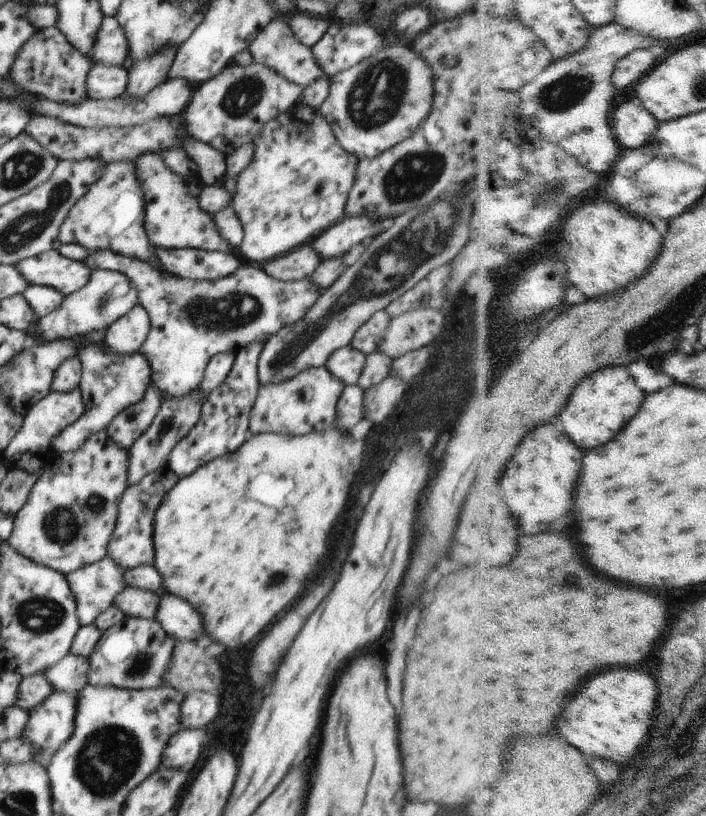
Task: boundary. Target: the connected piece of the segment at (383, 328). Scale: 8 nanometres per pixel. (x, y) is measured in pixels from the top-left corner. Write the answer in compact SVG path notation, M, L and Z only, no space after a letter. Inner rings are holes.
M386 309L375 312L368 318L368 322L356 331L351 345L365 355L376 352L380 342L384 340L390 320L391 316Z

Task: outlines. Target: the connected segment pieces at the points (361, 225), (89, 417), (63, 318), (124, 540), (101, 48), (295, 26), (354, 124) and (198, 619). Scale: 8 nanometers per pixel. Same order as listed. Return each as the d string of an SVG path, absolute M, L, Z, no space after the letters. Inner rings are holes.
M352 216L352 218L344 218L340 224L330 226L316 240L310 240L312 242L310 248L320 252L321 262L332 260L332 258L342 258L346 257L350 250L354 254L354 246L372 234L374 234L374 224L370 218Z
M102 343L86 344L78 350L76 358L82 365L82 378L78 387L84 403L84 414L52 440L52 444L50 444L50 450L53 451L51 458L65 452L76 452L76 449L80 448L90 436L105 430L116 414L120 414L126 408L140 402L142 396L146 394L148 386L152 383L150 364L140 352L114 354L106 348L102 348Z
M104 269L93 270L84 288L63 297L63 303L56 310L38 318L34 328L34 338L38 340L45 338L47 343L106 330L113 322L139 304L138 299L136 288L124 273Z
M152 471L144 476L138 484L128 484L124 494L118 502L118 516L116 516L116 530L112 532L110 544L106 548L106 557L112 558L122 568L131 569L146 564L152 564L154 560L154 544L152 544L152 532L154 532L154 514L158 506L162 504L164 496L168 494L168 488L176 484L180 476L172 476L172 472Z
M116 15L103 16L94 48L90 52L90 61L92 64L121 67L126 62L126 56L128 56L128 40Z
M308 12L292 14L287 19L292 34L296 34L296 40L311 48L316 44L324 33L330 28L332 19L325 16L315 16ZM292 18L292 20L290 20Z
M391 36L387 40L388 44L376 54L335 74L330 80L329 95L318 109L340 146L360 161L374 158L410 138L422 120L428 118L434 102L432 70L422 56Z
M172 594L162 596L162 606L156 620L177 641L196 640L204 634L204 618L200 612L192 608L192 604L186 604L186 600Z

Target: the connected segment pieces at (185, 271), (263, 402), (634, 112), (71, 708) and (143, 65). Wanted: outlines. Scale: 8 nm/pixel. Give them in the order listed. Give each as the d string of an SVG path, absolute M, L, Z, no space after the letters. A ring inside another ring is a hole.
M156 247L156 256L163 270L190 280L218 280L236 272L241 264L236 256L226 252L202 250L168 250Z
M326 367L310 368L280 384L259 386L250 413L250 435L264 432L304 434L320 428L330 428L336 422L336 404L344 387L345 384Z
M623 102L616 110L613 125L621 144L631 151L652 144L663 122L660 122L644 105Z
M53 692L36 708L28 711L28 722L24 724L24 732L22 738L28 740L32 744L32 748L36 748L33 758L36 758L42 766L46 764L46 760L50 762L52 756L62 748L62 745L72 736L74 732L76 720L76 708L78 708L78 693Z
M170 48L150 60L144 60L144 62L138 60L136 64L132 64L128 68L128 88L122 96L140 98L140 96L146 96L150 90L154 90L154 86L162 84L172 66L174 54L176 54L176 48Z

